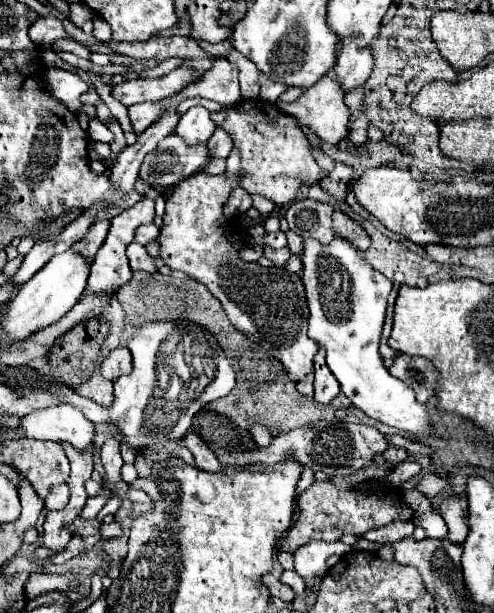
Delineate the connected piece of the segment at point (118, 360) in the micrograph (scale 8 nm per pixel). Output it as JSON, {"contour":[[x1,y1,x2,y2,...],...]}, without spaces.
{"contour":[[116,348,110,352,110,356,102,362,102,376,106,380,116,380,124,374,132,372,132,356,128,348]]}

